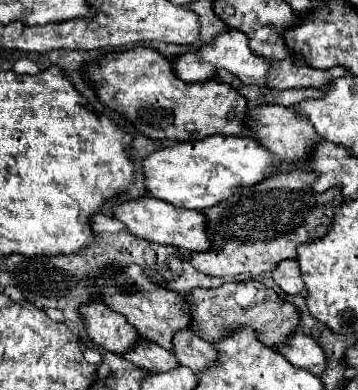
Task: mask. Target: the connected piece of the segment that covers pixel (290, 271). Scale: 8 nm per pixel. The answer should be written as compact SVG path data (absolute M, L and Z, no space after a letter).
M281 261L273 269L271 277L287 295L303 293L303 281L301 281L301 275L299 275L299 269L297 269L295 261Z

